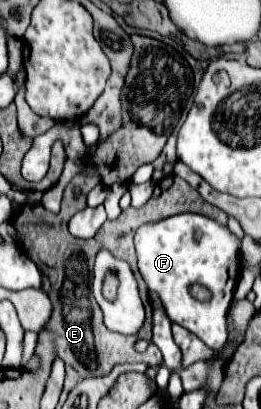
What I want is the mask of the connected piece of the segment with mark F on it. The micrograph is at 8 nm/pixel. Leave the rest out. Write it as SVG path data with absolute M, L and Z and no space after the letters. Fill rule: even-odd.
M175 214L163 218L161 222L143 224L135 234L135 248L137 248L137 268L141 278L147 284L149 292L155 292L173 324L179 324L201 338L209 348L221 350L227 342L227 312L231 306L231 290L235 290L239 278L239 238L229 232L227 226L201 216L201 214ZM191 284L199 284L211 292L211 300L197 300L191 296Z

